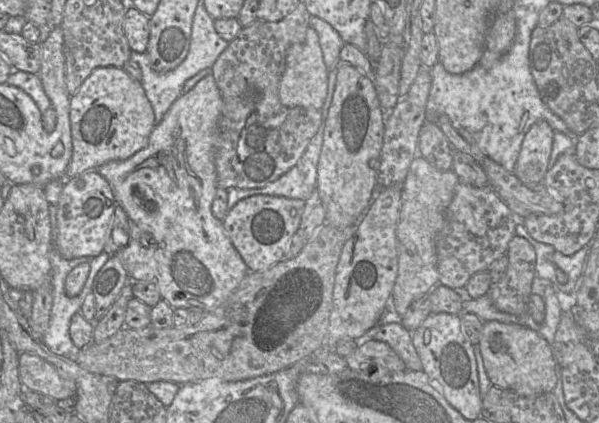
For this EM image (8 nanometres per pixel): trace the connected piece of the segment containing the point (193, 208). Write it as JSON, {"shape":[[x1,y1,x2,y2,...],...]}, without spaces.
{"shape":[[210,73,201,79,188,92,182,93,171,105,163,119,157,123,150,136,147,145,126,160,110,161,97,169,109,183,116,204,121,206,126,213,129,224,129,242,121,248,116,255,120,258,127,270,132,282,154,282,160,292,162,300,166,301,173,309,184,308,187,310,201,309,209,313,217,309,239,286,249,272,243,259,232,245,223,228,223,220,218,220,211,211,211,205,216,194,216,170,214,163,214,151,216,146,216,133,218,120,222,108,222,97,213,75]]}

